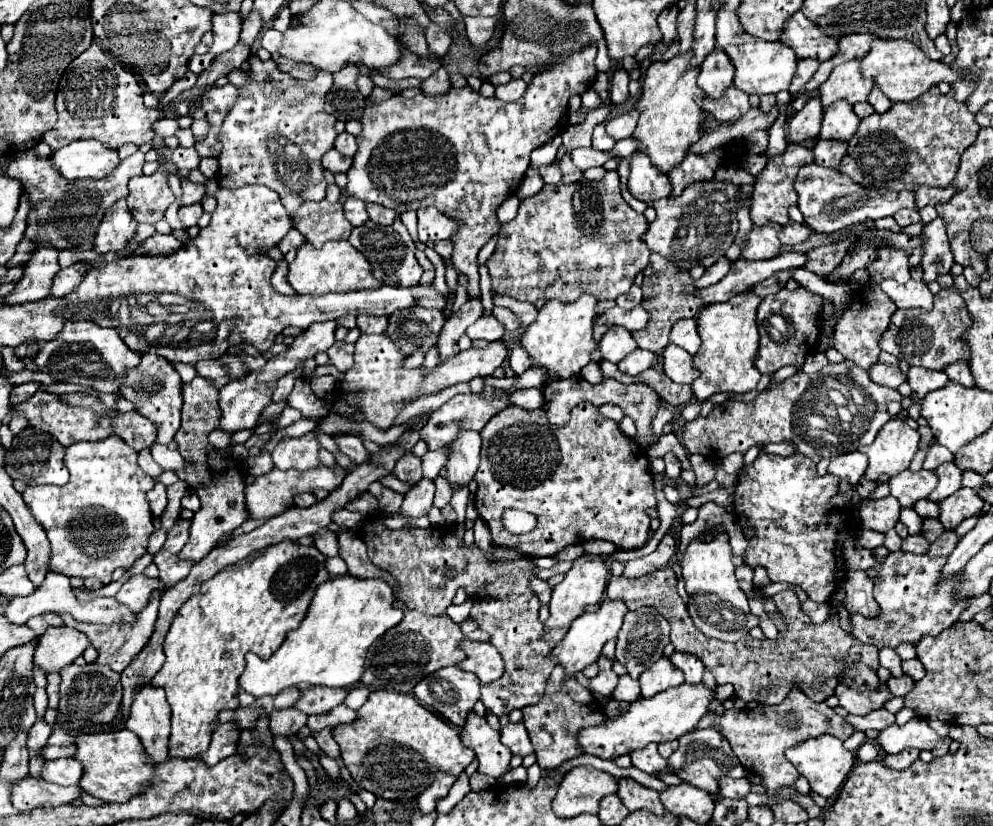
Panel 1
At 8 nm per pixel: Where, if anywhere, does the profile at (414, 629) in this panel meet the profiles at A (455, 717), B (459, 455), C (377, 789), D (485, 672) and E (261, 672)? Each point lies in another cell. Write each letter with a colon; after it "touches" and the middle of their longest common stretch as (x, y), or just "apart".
A: touches (432, 673)
B: apart
C: touches (392, 691)
D: touches (462, 650)
E: touches (374, 641)

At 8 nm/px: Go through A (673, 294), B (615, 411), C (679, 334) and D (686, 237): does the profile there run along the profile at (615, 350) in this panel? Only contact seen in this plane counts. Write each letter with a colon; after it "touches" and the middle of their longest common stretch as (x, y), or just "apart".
A: touches (634, 339)
B: apart
C: apart
D: apart

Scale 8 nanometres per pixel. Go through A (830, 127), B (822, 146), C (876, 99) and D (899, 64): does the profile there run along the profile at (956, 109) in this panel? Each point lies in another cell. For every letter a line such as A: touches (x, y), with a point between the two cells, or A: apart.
A: touches (855, 130)
B: touches (844, 155)
C: touches (884, 111)
D: touches (916, 97)

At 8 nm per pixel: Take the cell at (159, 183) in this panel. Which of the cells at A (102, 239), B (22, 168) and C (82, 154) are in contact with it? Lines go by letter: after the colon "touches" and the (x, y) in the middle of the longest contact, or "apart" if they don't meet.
A: touches (128, 210)
B: touches (128, 181)
C: apart

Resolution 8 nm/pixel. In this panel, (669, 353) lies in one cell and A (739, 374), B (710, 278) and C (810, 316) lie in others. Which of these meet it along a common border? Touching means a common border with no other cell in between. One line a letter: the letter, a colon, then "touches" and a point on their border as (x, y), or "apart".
A: touches (696, 368)
B: apart
C: apart

